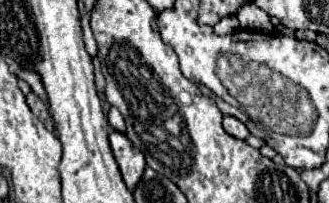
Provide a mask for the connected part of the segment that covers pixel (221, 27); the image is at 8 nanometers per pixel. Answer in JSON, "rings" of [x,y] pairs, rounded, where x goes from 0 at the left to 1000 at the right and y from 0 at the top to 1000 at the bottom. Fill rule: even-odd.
{"rings":[[[684,79],[678,99],[666,99],[647,148],[666,167],[666,177],[684,177],[684,167],[702,167],[714,148],[726,148],[726,99],[714,79]]]}

